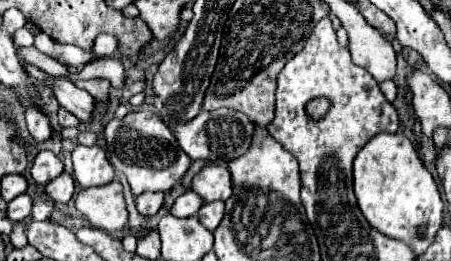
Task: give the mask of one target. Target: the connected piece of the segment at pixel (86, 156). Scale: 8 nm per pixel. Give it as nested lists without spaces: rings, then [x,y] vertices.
[[[78,144],[72,152],[72,162],[74,162],[74,176],[80,188],[108,184],[114,180],[114,168],[98,144],[92,148]]]

